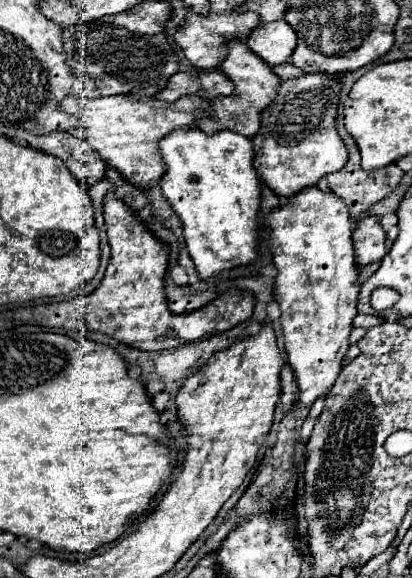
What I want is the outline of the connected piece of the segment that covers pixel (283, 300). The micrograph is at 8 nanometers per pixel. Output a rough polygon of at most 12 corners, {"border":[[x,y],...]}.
{"border":[[341,198],[269,216],[285,348],[311,406],[351,346],[361,270]]}

